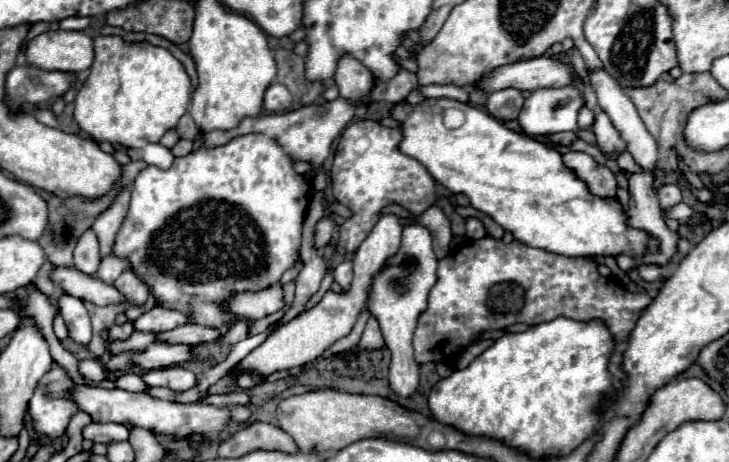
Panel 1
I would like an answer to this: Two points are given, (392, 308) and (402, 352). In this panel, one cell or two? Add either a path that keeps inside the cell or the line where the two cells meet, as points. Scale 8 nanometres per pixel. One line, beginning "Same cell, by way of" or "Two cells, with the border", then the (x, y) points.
Same cell, by way of (403, 333)

